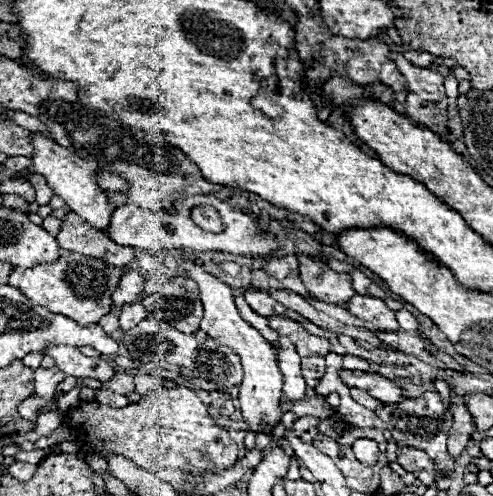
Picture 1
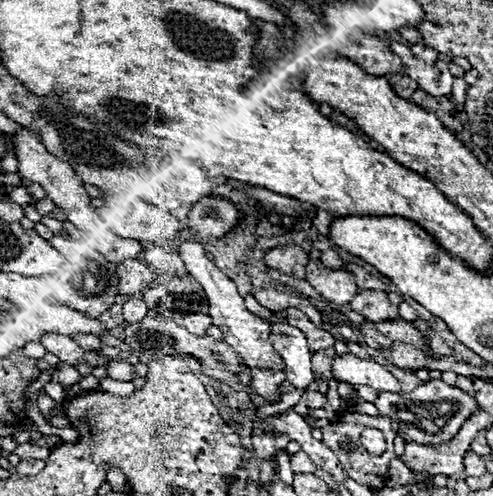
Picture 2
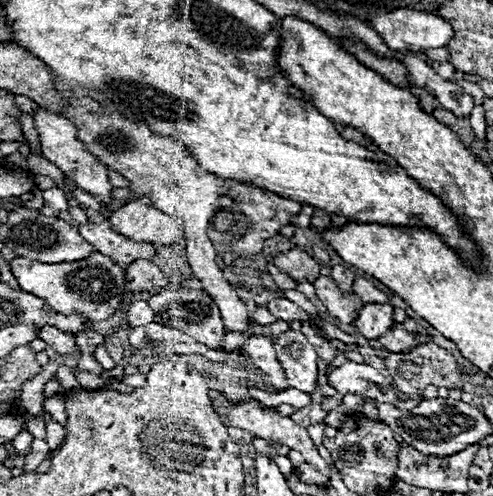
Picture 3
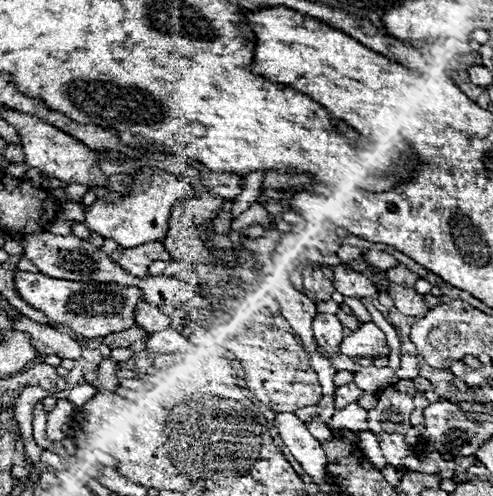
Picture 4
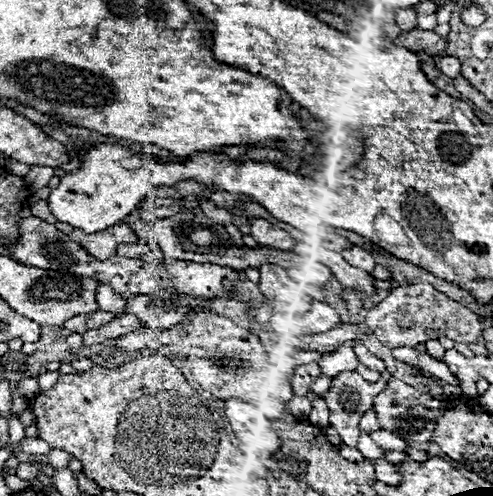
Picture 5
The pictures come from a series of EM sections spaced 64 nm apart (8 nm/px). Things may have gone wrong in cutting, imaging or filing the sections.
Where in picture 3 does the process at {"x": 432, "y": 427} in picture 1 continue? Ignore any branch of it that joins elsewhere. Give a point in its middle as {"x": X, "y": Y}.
{"x": 441, "y": 426}

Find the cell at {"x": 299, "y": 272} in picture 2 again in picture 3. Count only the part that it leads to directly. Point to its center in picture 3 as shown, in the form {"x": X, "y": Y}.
{"x": 298, "y": 265}

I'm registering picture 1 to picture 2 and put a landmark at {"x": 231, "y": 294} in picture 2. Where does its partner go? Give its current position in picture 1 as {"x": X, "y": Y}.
{"x": 225, "y": 300}

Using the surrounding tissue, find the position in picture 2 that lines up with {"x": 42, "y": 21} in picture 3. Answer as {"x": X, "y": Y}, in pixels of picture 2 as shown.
{"x": 9, "y": 33}

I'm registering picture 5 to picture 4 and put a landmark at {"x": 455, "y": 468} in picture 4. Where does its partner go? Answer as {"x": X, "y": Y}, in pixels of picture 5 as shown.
{"x": 415, "y": 452}

